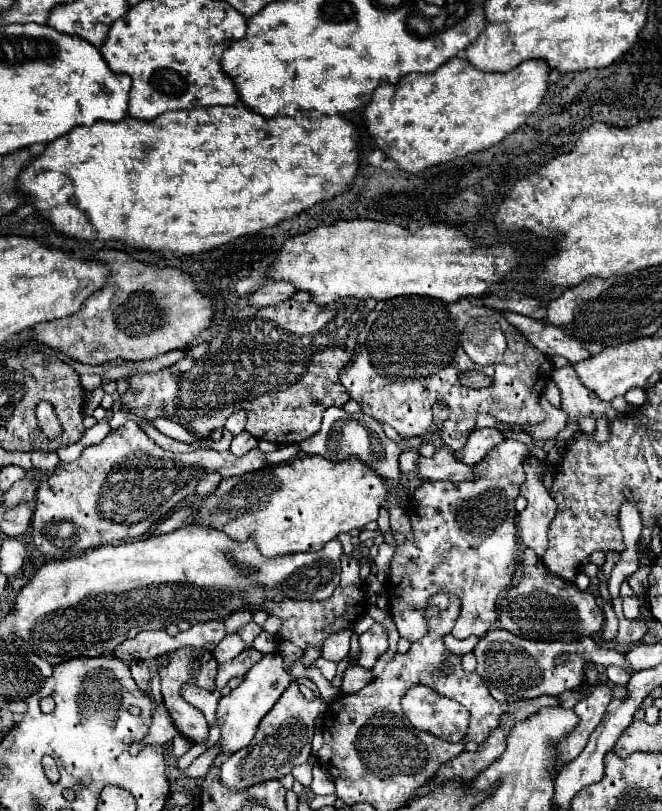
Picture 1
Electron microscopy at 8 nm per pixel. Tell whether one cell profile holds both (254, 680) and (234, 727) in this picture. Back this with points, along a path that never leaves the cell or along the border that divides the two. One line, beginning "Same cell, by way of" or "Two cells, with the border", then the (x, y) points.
Same cell, by way of (237, 704)

